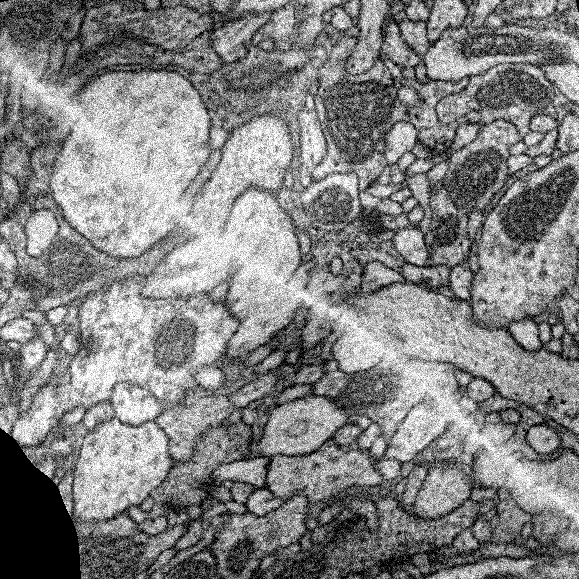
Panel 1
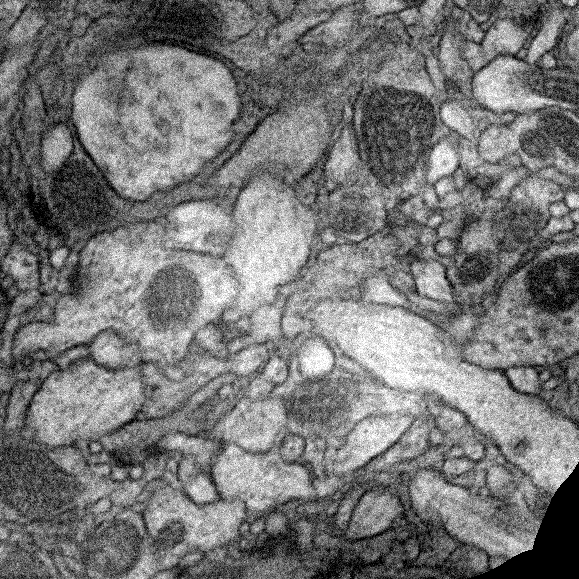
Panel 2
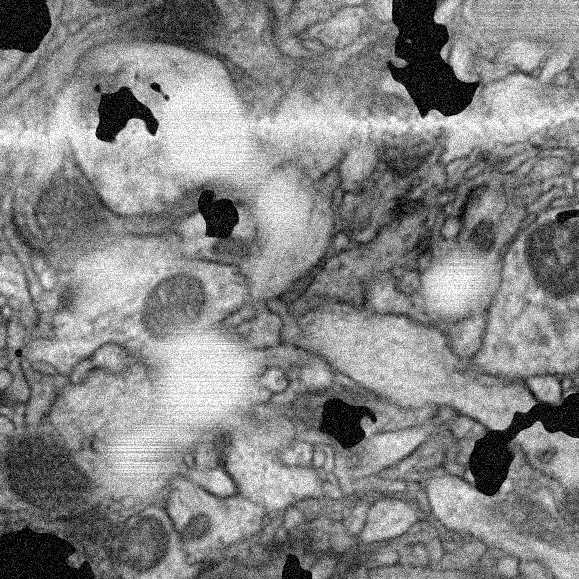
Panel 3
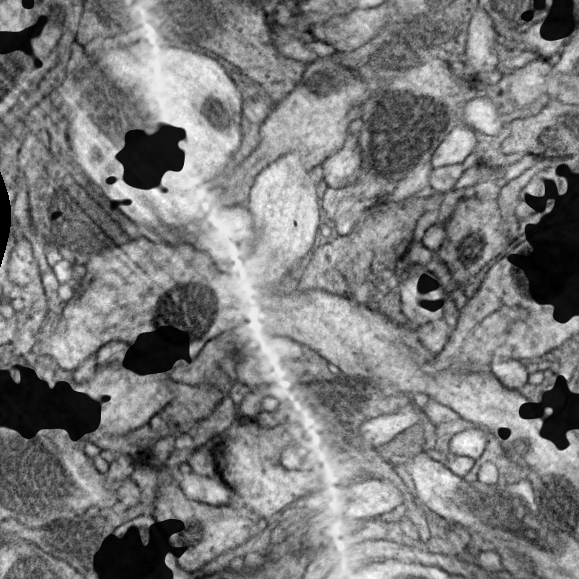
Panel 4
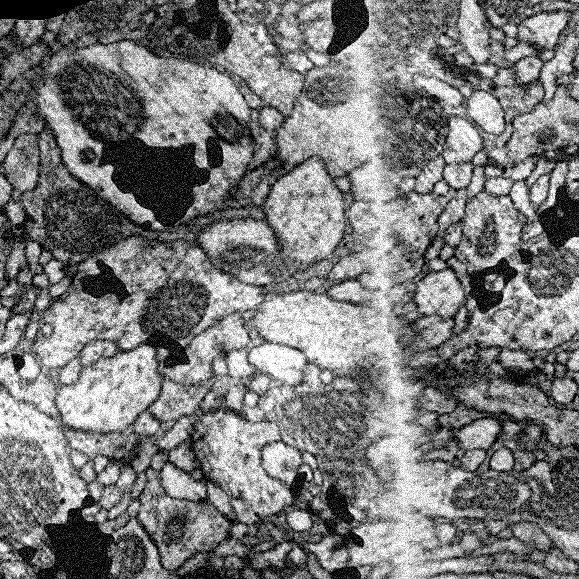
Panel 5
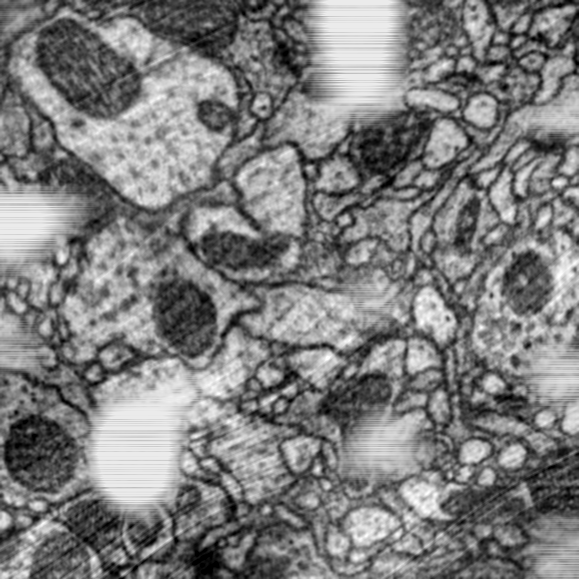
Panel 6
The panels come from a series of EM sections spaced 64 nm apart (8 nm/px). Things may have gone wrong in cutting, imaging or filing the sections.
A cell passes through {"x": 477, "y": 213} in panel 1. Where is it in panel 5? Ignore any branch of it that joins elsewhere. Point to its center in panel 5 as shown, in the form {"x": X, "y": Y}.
{"x": 543, "y": 166}

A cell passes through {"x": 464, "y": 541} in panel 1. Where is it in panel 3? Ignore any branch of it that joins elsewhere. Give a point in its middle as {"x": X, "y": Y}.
{"x": 420, "y": 555}

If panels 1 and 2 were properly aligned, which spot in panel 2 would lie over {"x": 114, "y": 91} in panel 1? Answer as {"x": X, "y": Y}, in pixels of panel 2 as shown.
{"x": 170, "y": 62}

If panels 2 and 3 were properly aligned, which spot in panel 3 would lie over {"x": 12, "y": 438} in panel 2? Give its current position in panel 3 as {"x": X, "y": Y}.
{"x": 32, "y": 444}

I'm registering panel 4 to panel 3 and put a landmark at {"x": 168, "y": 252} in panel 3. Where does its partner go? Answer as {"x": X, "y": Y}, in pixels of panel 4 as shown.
{"x": 182, "y": 261}

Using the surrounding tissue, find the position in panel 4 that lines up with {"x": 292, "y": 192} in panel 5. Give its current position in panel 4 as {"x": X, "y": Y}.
{"x": 275, "y": 180}

